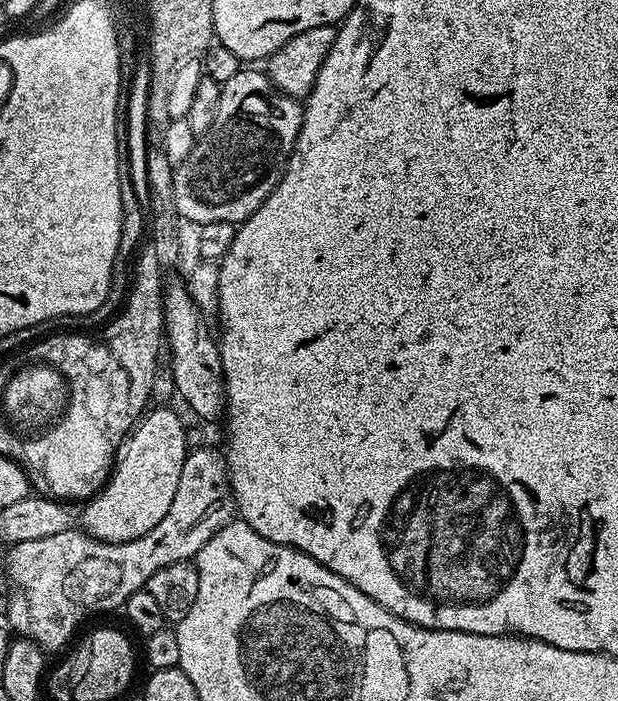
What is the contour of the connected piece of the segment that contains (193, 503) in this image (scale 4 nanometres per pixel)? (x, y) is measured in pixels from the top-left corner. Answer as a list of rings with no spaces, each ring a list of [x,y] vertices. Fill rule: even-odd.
[[[193,447],[182,462],[182,475],[178,478],[178,494],[174,494],[174,502],[170,502],[170,510],[166,510],[166,518],[154,526],[142,538],[134,538],[130,542],[111,544],[105,540],[95,540],[83,530],[75,527],[66,529],[62,534],[50,534],[50,538],[34,538],[30,542],[18,542],[11,545],[8,551],[8,573],[10,581],[10,595],[6,615],[7,627],[17,637],[32,640],[45,653],[59,653],[69,647],[76,627],[87,616],[95,612],[112,612],[123,609],[130,598],[130,594],[141,591],[148,580],[162,566],[170,566],[174,562],[192,560],[214,538],[222,526],[231,524],[237,515],[236,499],[232,497],[232,487],[228,481],[228,469],[224,463],[223,455],[212,448]]]

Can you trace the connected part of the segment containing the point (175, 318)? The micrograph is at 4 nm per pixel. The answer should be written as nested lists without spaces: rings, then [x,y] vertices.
[[[172,284],[163,289],[164,330],[166,347],[172,352],[174,386],[176,396],[188,403],[188,408],[204,420],[216,420],[225,415],[224,371],[220,357],[219,343],[208,333],[204,325],[204,316],[198,305],[192,301],[188,288],[184,284]]]

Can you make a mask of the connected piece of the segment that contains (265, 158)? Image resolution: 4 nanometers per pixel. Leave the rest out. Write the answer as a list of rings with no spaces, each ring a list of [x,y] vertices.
[[[236,72],[223,81],[218,102],[218,114],[207,134],[199,137],[190,154],[173,171],[173,196],[176,215],[200,224],[230,223],[239,226],[251,218],[254,210],[266,202],[266,198],[284,177],[284,167],[292,151],[304,121],[301,101],[279,92],[267,75],[260,72]]]

